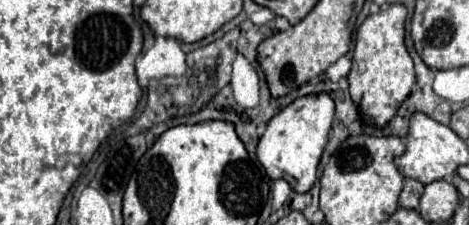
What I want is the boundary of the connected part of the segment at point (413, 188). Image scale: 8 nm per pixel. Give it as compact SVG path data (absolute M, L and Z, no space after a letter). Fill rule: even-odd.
M406 179L404 181L404 189L400 193L400 201L398 205L400 207L406 207L406 209L418 209L418 201L420 201L420 195L424 191L424 185L416 179Z

